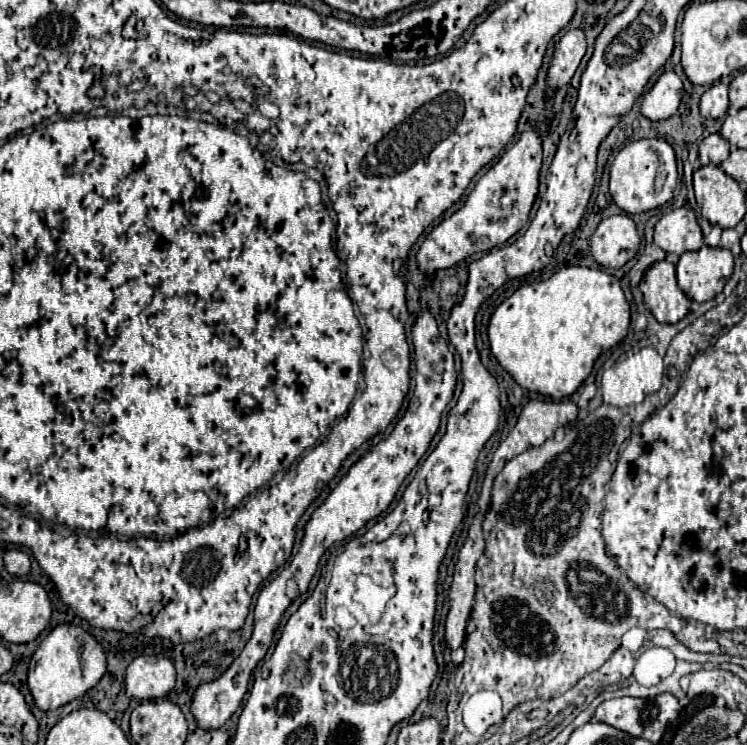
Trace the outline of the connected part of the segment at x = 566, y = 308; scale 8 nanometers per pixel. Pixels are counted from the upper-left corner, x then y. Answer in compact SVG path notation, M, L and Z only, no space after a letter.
M567 266L555 272L549 280L521 286L513 296L503 300L491 314L487 334L497 362L523 390L559 400L571 396L585 382L601 352L625 338L629 322L629 302L625 300L621 284L615 276L585 266Z

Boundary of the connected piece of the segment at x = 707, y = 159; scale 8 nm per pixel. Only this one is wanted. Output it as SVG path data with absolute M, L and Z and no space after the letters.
M709 134L699 146L699 160L703 166L715 164L719 166L731 152L729 142L721 134Z

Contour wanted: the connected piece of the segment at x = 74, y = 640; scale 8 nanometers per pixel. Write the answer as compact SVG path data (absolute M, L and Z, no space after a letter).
M59 624L39 644L29 664L29 690L39 710L57 710L91 690L105 674L107 660L101 644L79 624Z

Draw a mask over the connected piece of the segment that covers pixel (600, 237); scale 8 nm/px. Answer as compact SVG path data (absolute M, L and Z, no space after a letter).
M627 214L609 216L591 236L591 254L603 268L621 268L637 254L639 244L635 222Z

